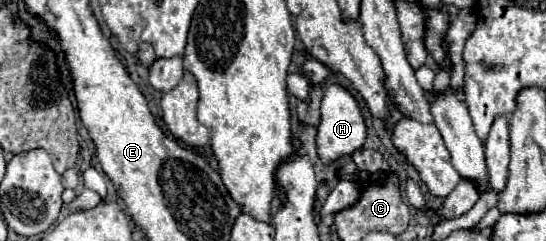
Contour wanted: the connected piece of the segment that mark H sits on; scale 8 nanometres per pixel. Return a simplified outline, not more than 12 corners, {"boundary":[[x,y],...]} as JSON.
{"boundary":[[331,84],[321,100],[317,154],[331,164],[365,142],[355,98]]}

